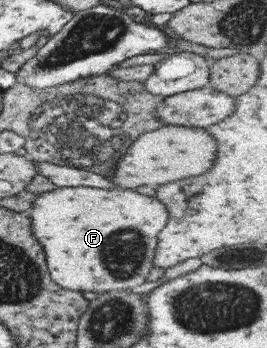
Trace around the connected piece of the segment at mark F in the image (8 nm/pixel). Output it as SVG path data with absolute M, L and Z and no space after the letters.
M58 187L37 194L34 205L27 211L32 219L32 235L44 247L48 273L68 291L126 290L142 285L154 267L153 259L158 233L168 221L166 207L148 195L124 189L90 189L90 187Z

